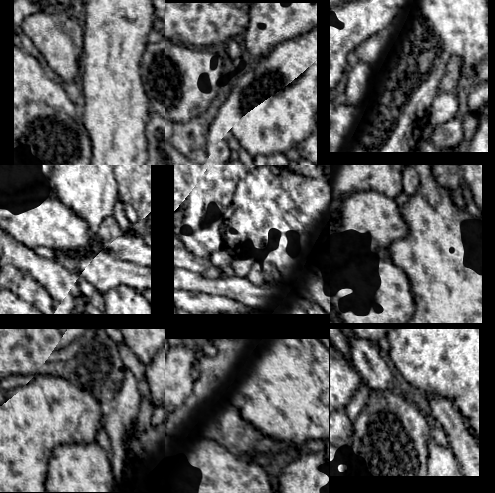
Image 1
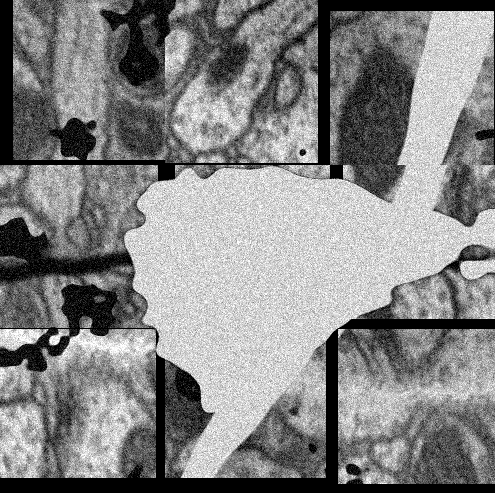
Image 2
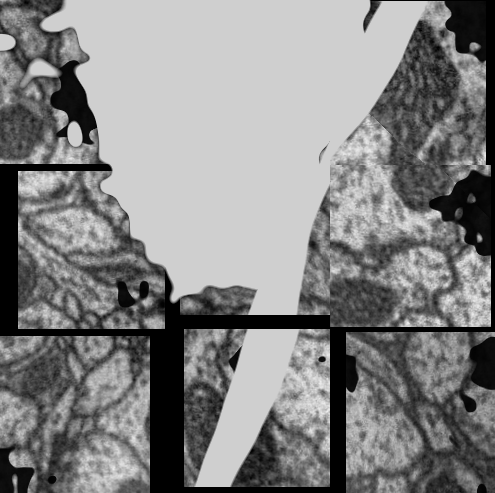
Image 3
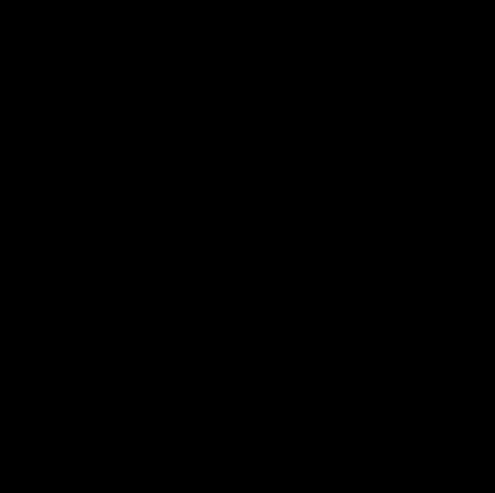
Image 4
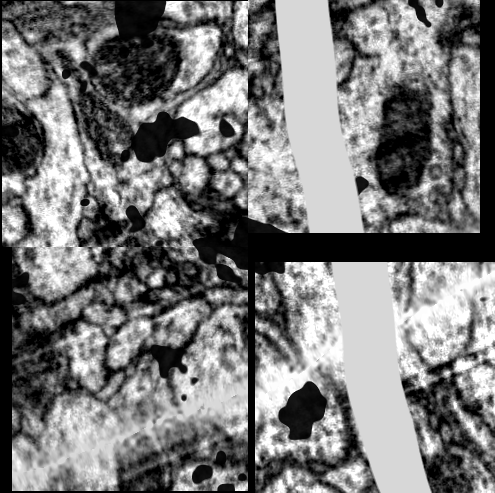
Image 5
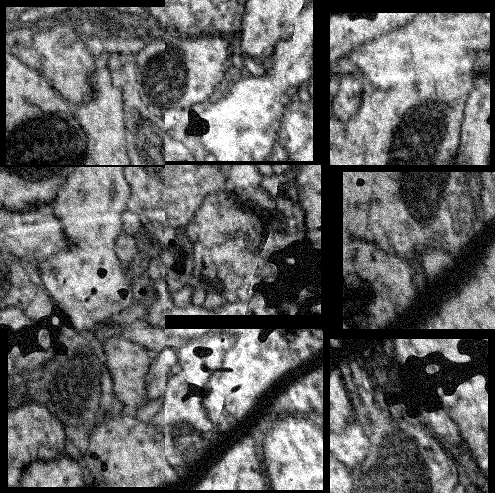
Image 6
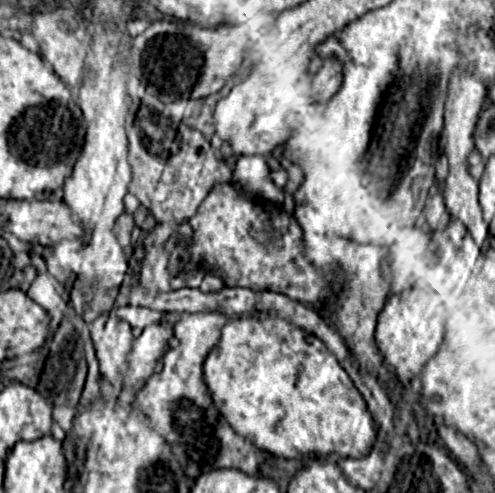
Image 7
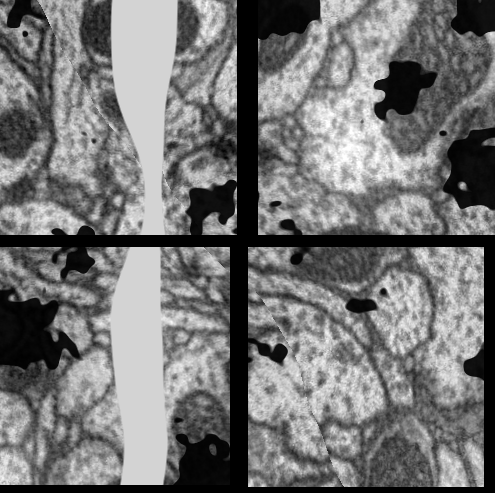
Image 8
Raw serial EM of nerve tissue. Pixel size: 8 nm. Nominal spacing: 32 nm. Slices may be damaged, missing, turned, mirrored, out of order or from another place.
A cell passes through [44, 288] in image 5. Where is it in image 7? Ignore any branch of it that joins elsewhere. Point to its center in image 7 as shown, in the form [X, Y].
[95, 192]

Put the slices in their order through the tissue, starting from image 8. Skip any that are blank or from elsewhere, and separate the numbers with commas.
8, 3, 1, 2, 7, 6, 5

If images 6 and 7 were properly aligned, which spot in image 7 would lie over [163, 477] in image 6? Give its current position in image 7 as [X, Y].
[146, 456]

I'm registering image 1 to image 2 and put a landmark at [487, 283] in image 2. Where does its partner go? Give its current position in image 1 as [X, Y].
[451, 279]

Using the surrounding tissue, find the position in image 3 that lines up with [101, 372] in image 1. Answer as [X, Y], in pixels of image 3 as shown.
[46, 382]

